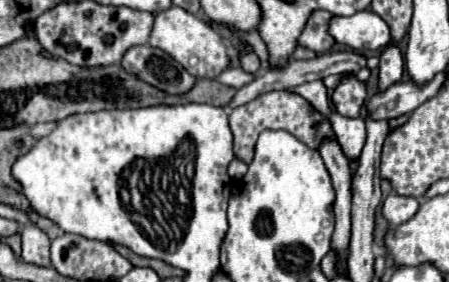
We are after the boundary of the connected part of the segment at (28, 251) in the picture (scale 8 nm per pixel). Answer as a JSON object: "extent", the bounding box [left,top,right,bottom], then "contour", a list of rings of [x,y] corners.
{"extent":[21,222,51,266],"contour":[[[27,222],[21,230],[21,242],[23,242],[23,254],[21,258],[25,262],[37,262],[39,266],[49,266],[49,244],[51,240],[47,234],[37,228],[33,222]]]}

